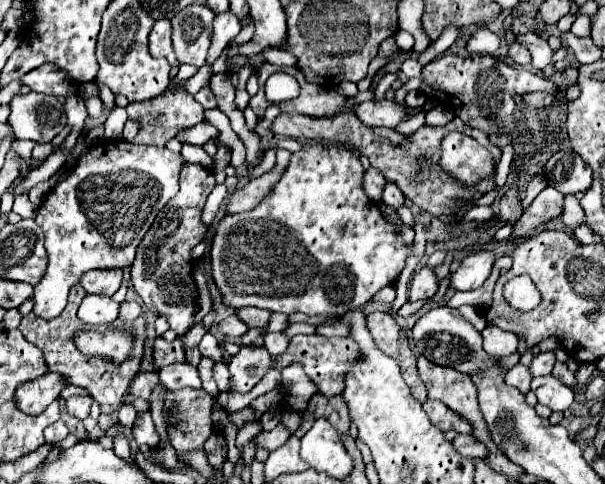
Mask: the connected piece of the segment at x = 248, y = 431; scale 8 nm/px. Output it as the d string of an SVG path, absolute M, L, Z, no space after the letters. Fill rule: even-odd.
M259 421L247 423L237 434L236 447L240 451L240 458L242 458L242 447L244 442L252 440L263 430L262 424Z

